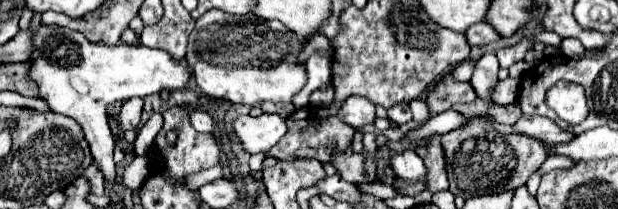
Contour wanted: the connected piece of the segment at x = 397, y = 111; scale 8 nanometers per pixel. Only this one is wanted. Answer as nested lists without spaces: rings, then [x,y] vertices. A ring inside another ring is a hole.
[[[405,102],[391,106],[391,108],[387,110],[387,114],[389,114],[389,118],[391,118],[393,122],[409,122],[409,120],[411,120],[411,110],[409,110],[409,106],[407,106]]]

